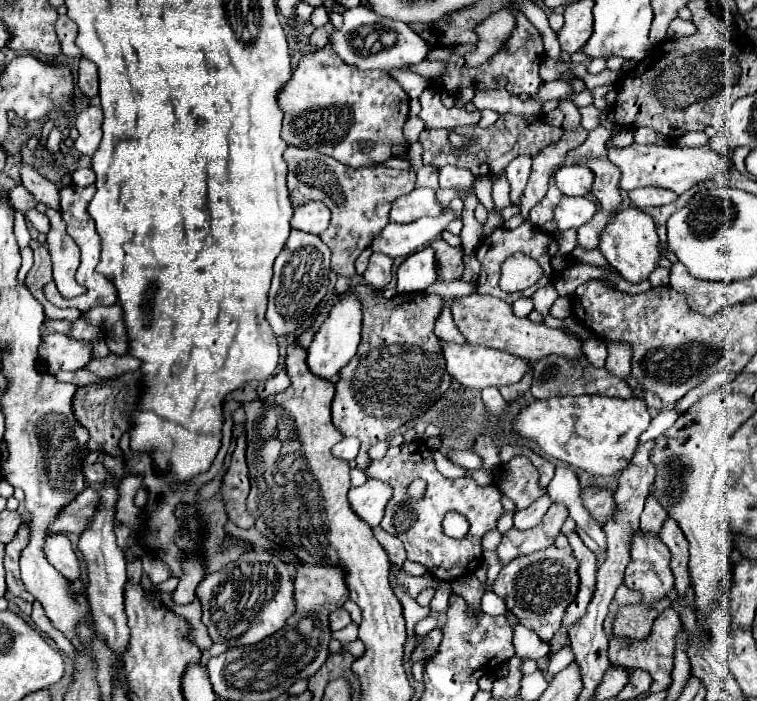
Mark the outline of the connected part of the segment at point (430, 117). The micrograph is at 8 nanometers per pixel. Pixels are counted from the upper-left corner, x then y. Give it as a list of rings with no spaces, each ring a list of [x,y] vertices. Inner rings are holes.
[[[424,89],[424,93],[420,95],[420,103],[422,103],[420,119],[424,119],[428,129],[446,129],[448,133],[452,133],[456,127],[462,125],[478,125],[482,117],[478,109],[474,109],[472,113],[458,107],[446,109],[440,101],[438,89]]]

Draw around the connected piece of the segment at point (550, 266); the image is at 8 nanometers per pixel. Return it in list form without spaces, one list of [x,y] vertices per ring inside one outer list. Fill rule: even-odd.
[[[524,221],[524,223],[522,223],[520,227],[516,227],[516,229],[498,227],[498,229],[494,229],[488,237],[482,239],[482,243],[478,245],[478,251],[476,251],[476,257],[478,257],[478,261],[482,263],[482,271],[480,271],[480,277],[478,277],[478,291],[480,291],[480,293],[500,297],[500,299],[504,299],[506,303],[512,303],[512,301],[516,301],[516,299],[520,297],[520,293],[504,293],[504,291],[500,291],[500,287],[498,287],[500,267],[502,267],[502,263],[506,261],[506,257],[510,257],[510,255],[516,253],[516,251],[522,251],[522,253],[530,255],[532,259],[536,259],[536,261],[544,267],[548,279],[552,279],[554,275],[562,273],[564,269],[568,269],[568,267],[572,267],[572,265],[576,263],[572,255],[566,255],[566,257],[560,255],[556,235],[552,235],[552,233],[546,235],[542,229],[538,229],[536,225],[532,225],[532,223],[528,223],[528,221]]]

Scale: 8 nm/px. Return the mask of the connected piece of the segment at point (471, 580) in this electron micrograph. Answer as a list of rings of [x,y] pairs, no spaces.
[[[469,576],[466,579],[459,579],[451,582],[452,592],[464,598],[468,603],[468,611],[470,613],[480,613],[482,607],[482,595],[484,595],[484,587],[475,576]]]

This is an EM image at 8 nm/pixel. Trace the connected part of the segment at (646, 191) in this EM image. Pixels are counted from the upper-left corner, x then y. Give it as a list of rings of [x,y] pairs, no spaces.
[[[640,187],[640,189],[632,189],[628,197],[638,209],[646,209],[646,207],[660,207],[660,205],[672,203],[676,201],[678,195],[660,187]]]

